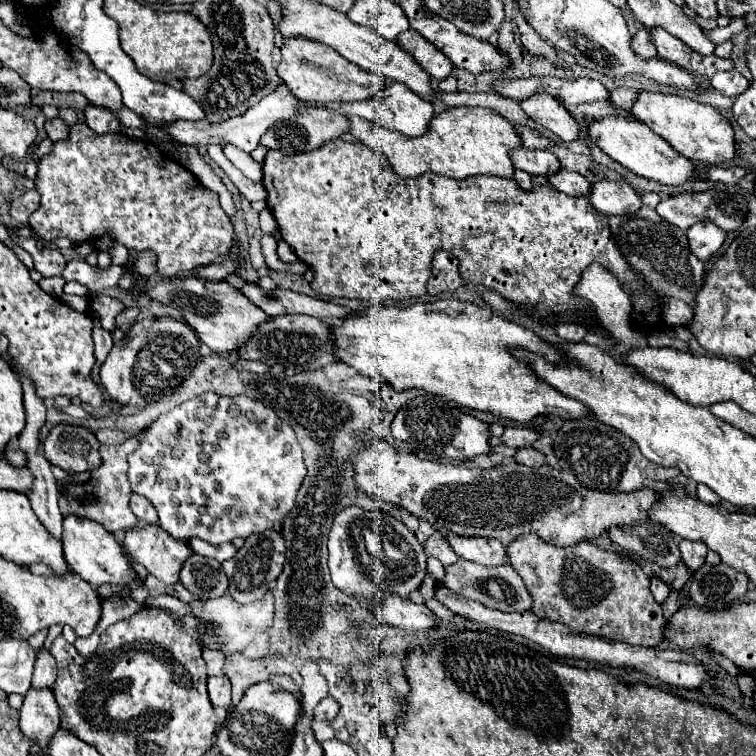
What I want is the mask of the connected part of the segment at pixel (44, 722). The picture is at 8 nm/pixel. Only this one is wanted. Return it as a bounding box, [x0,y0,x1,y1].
[20,687,60,747]

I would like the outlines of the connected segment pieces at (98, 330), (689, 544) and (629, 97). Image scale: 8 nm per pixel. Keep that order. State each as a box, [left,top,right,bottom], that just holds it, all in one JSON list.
[[92,315,112,385],[680,541,708,569],[610,87,640,111]]

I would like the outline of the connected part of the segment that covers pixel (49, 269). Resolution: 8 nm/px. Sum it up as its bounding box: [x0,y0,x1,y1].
[16,237,66,277]

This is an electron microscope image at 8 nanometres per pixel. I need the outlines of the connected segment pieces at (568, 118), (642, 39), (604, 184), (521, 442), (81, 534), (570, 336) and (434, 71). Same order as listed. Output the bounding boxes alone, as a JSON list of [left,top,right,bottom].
[[520,93,578,143],[632,27,656,59],[588,181,642,215],[502,427,538,447],[62,515,136,587],[558,325,586,343],[396,29,452,79]]

